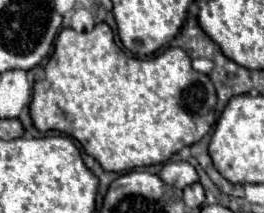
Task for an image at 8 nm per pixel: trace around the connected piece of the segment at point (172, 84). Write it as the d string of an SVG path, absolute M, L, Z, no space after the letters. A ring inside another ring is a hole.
M96 24L94 30L90 32L76 32L72 28L66 28L60 32L58 40L56 40L56 46L54 46L54 54L50 56L46 68L46 78L42 82L36 82L34 84L34 96L32 96L32 102L30 102L30 116L34 120L34 126L40 130L40 132L48 132L48 130L56 130L56 132L64 132L72 138L76 138L82 148L86 150L86 154L94 156L100 166L108 172L130 172L134 168L144 168L144 166L152 166L152 164L160 164L160 162L166 162L170 160L176 152L180 152L184 146L192 146L196 144L200 138L204 138L208 134L208 130L212 128L212 124L216 122L216 90L214 90L214 84L212 80L202 74L202 72L196 72L192 68L192 62L188 58L188 54L182 50L182 48L168 48L164 50L162 54L158 56L152 56L152 58L146 58L146 60L140 60L140 58L130 58L126 52L122 52L122 48L114 42L114 32L108 24Z

